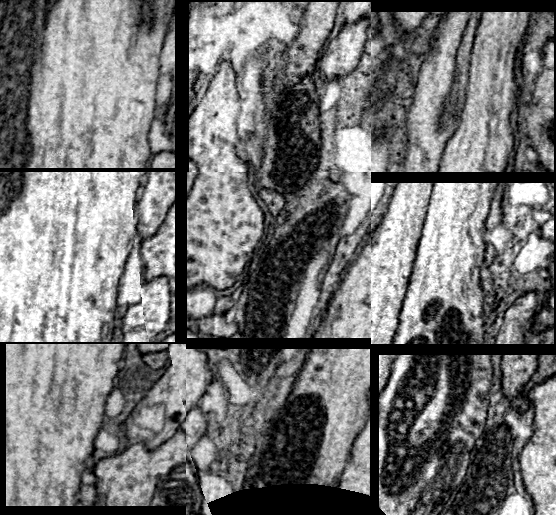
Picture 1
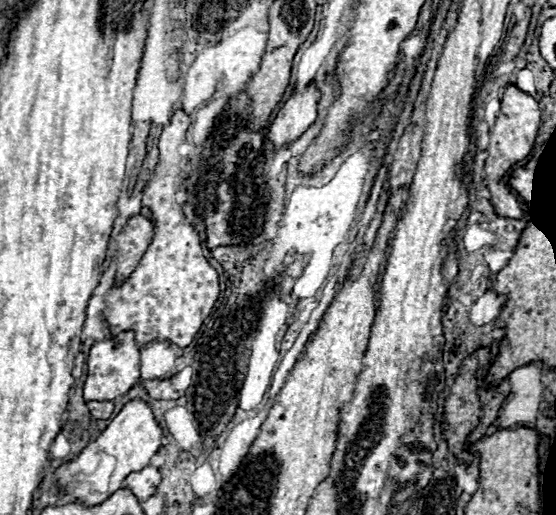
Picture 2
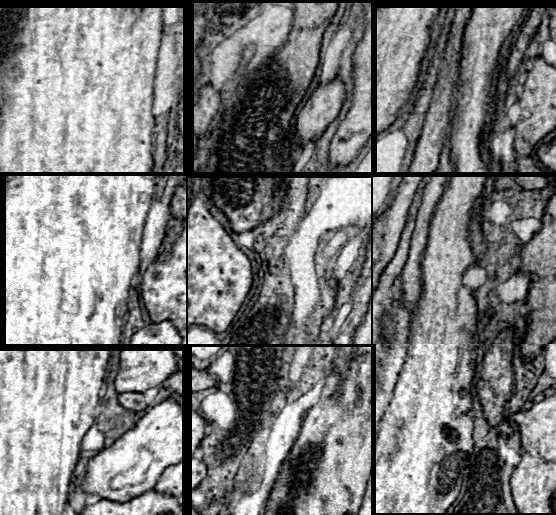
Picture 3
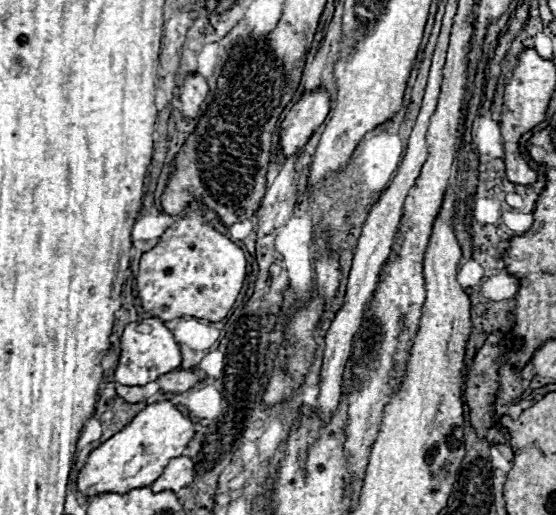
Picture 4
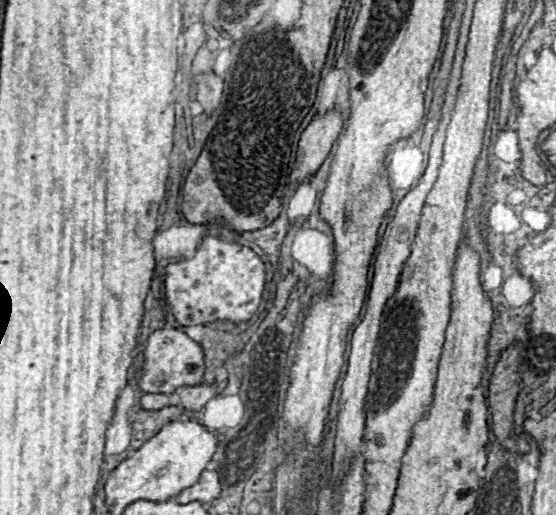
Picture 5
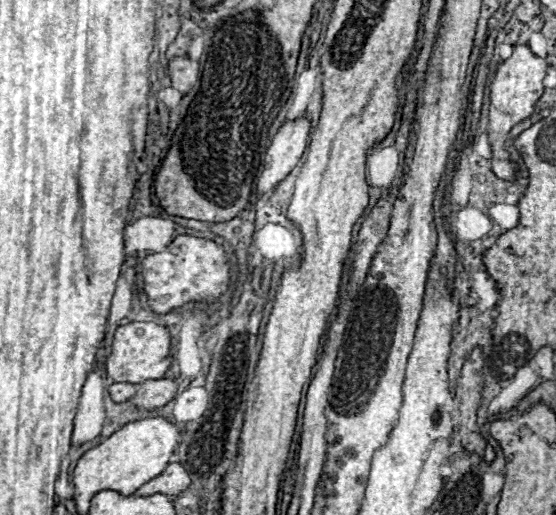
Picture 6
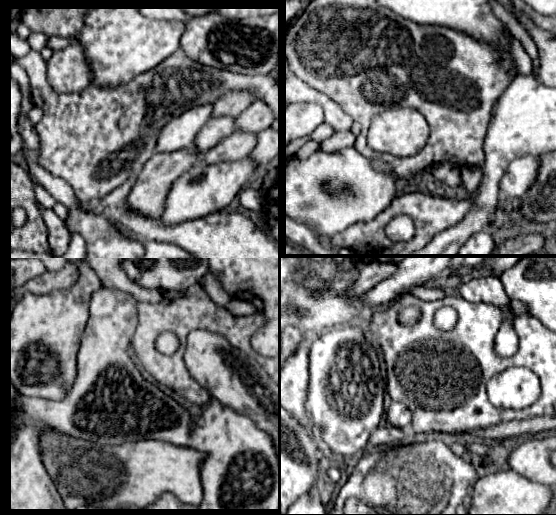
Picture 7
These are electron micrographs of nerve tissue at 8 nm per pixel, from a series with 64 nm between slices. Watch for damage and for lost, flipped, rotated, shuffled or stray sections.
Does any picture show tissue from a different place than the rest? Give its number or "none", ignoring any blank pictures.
7

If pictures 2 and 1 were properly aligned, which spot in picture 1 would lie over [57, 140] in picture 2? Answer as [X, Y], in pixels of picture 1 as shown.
[90, 96]

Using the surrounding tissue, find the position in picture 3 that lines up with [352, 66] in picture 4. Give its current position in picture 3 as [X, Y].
[360, 69]

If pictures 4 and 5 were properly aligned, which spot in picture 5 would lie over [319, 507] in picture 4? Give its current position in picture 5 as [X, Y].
[350, 513]

